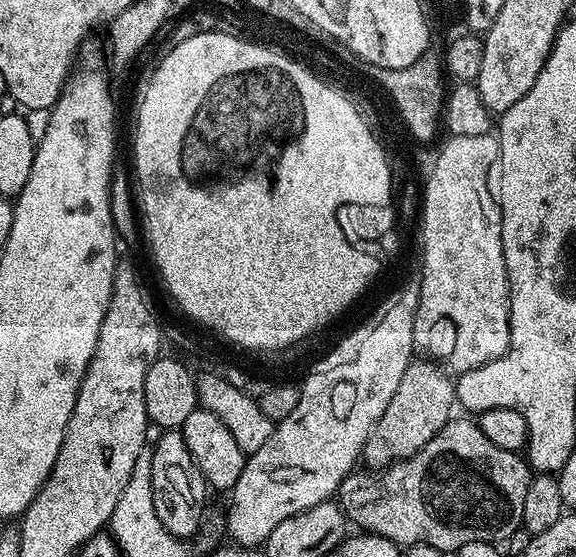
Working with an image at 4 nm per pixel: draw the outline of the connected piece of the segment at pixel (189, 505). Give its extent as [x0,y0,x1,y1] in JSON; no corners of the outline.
[149,430,208,540]

